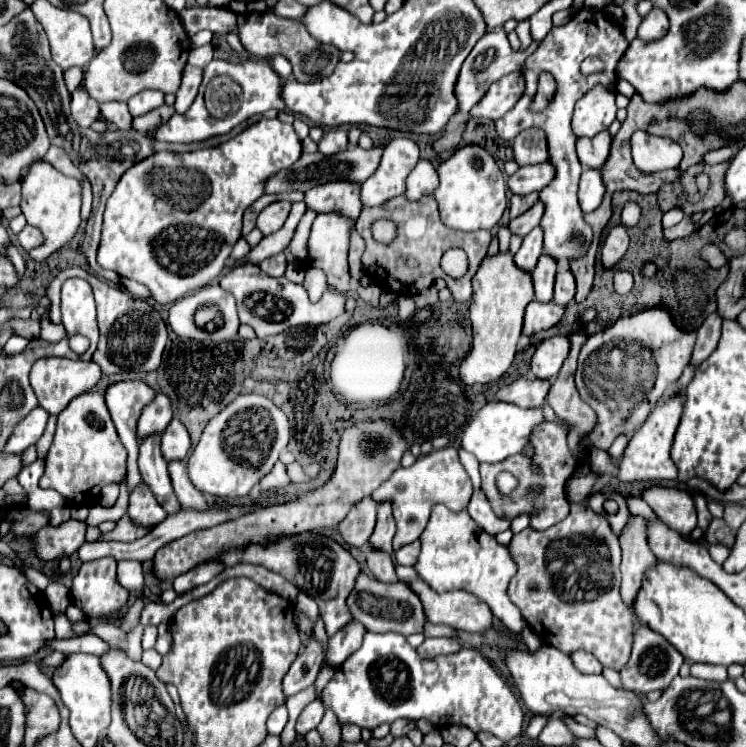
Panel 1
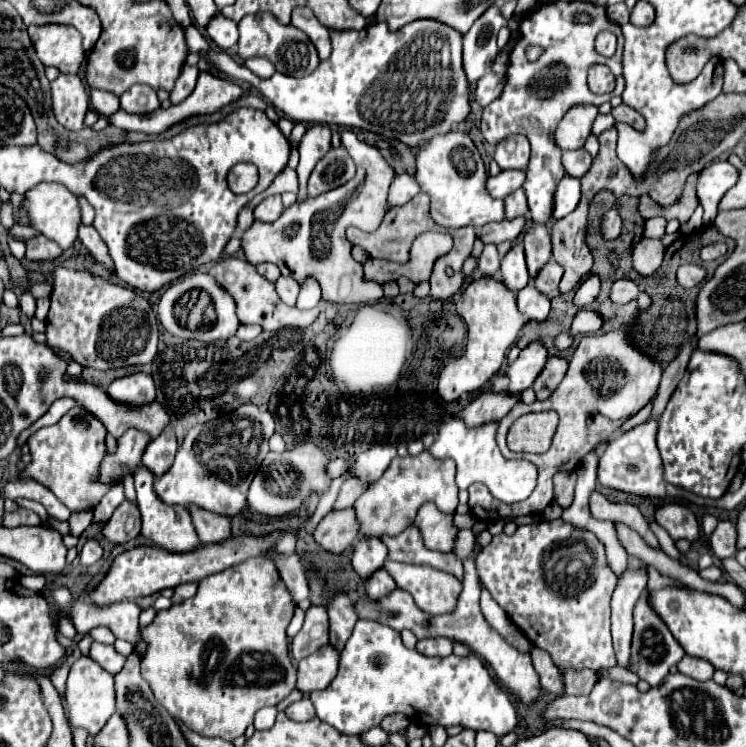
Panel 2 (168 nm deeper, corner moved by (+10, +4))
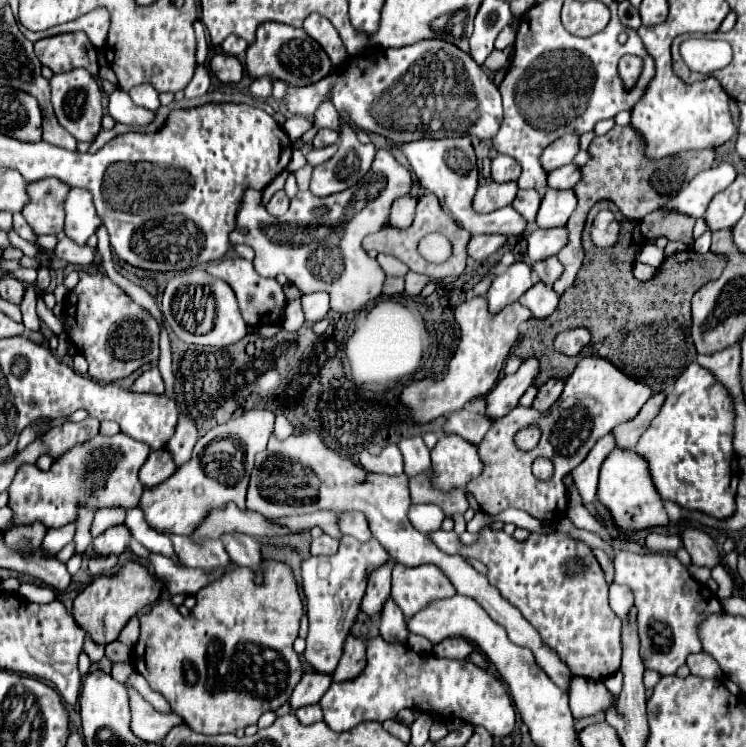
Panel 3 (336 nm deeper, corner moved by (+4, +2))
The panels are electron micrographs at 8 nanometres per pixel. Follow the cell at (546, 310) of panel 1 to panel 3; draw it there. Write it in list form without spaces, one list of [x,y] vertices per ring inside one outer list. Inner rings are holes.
[[[536,283],[532,285],[522,297],[520,297],[520,303],[524,307],[528,307],[532,311],[534,317],[538,319],[544,319],[548,315],[554,313],[554,309],[558,307],[558,293],[544,285],[544,283]]]

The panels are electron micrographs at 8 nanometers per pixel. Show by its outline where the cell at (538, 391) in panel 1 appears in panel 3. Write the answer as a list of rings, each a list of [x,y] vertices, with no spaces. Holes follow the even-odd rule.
[[[462,409],[462,411],[450,413],[446,417],[442,431],[444,431],[444,435],[458,435],[458,437],[464,437],[466,441],[470,441],[472,445],[478,445],[490,425],[492,425],[492,421],[486,415],[478,415],[478,413]]]

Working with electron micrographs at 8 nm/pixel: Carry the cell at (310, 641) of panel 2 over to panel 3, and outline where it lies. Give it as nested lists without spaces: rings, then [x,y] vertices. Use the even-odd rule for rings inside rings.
[[[342,537],[340,549],[332,557],[308,557],[302,561],[302,591],[306,595],[306,615],[310,631],[306,637],[306,661],[320,673],[332,673],[342,657],[344,641],[352,631],[370,573],[392,561],[390,553],[372,537],[366,543]]]

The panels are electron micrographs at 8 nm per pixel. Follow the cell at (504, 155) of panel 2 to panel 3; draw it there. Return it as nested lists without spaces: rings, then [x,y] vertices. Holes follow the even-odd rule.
[[[498,155],[498,157],[492,159],[490,177],[492,177],[492,181],[496,181],[496,183],[516,181],[516,179],[520,177],[520,165],[518,165],[518,161],[514,161],[512,157]]]

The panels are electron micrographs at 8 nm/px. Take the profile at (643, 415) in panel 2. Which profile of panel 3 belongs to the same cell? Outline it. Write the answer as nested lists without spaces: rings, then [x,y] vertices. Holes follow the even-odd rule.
[[[610,435],[602,437],[592,451],[588,453],[588,457],[572,471],[572,479],[574,485],[582,497],[584,505],[594,503],[596,499],[596,487],[598,487],[598,471],[602,467],[602,461],[606,459],[606,455],[614,449],[614,439]]]

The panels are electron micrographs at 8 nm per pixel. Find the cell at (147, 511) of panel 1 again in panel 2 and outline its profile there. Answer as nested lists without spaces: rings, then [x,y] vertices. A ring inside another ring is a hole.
[[[124,501],[108,519],[102,533],[110,543],[120,545],[134,539],[140,533],[140,527],[142,527],[142,517],[138,515],[138,505]]]

